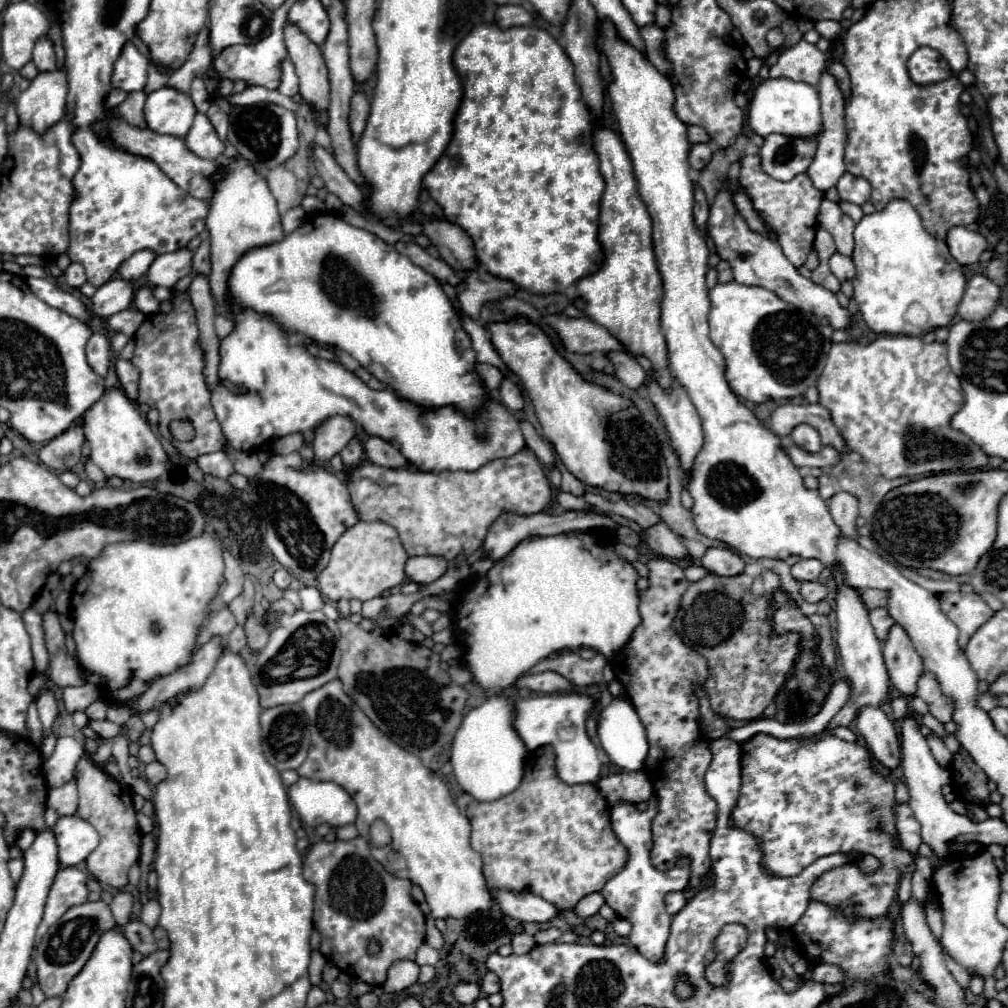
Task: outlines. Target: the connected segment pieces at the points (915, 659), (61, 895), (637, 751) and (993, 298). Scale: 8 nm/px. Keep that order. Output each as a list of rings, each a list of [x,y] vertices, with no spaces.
[[[894,623],[882,647],[884,647],[884,661],[890,673],[890,681],[894,681],[894,687],[902,695],[906,697],[914,695],[918,687],[918,679],[924,673],[924,665],[908,633]]]
[[[62,867],[50,887],[44,919],[38,927],[38,939],[72,907],[88,901],[88,875],[78,867]]]
[[[614,697],[612,703],[602,709],[600,719],[598,719],[598,739],[602,749],[608,753],[610,761],[614,765],[618,765],[624,771],[642,771],[644,763],[646,763],[646,755],[648,755],[648,739],[646,739],[646,731],[644,725],[640,723],[632,703],[624,697]]]
[[[972,275],[968,279],[964,297],[958,305],[958,317],[966,321],[982,321],[992,313],[1000,297],[1000,285],[996,285],[986,275]]]

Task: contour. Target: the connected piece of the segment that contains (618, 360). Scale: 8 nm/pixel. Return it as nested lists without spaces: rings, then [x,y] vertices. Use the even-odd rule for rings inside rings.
[[[626,351],[608,353],[608,357],[610,357],[610,361],[612,361],[614,367],[616,367],[616,377],[618,377],[624,385],[628,385],[628,387],[632,387],[632,389],[638,389],[638,387],[642,387],[642,385],[646,383],[646,371],[644,371],[642,365],[640,365],[634,357],[630,357]]]

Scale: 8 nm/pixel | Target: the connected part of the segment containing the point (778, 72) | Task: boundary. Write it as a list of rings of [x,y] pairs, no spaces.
[[[800,39],[796,45],[786,49],[778,61],[770,67],[770,77],[786,77],[792,81],[804,81],[818,85],[820,75],[824,73],[828,55],[822,53],[816,45]]]

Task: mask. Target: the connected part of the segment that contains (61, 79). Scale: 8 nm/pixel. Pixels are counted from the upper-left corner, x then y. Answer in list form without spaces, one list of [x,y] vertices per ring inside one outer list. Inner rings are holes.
[[[64,69],[40,71],[16,101],[20,121],[38,133],[46,131],[64,115],[66,93],[68,81]]]

